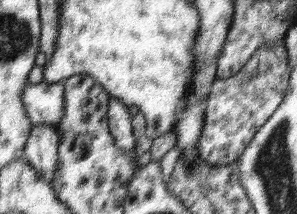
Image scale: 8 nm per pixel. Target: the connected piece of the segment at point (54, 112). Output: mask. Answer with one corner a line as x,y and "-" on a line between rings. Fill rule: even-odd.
63,81
30,83
22,91
21,97
33,127
50,125
50,127
58,128
64,117

